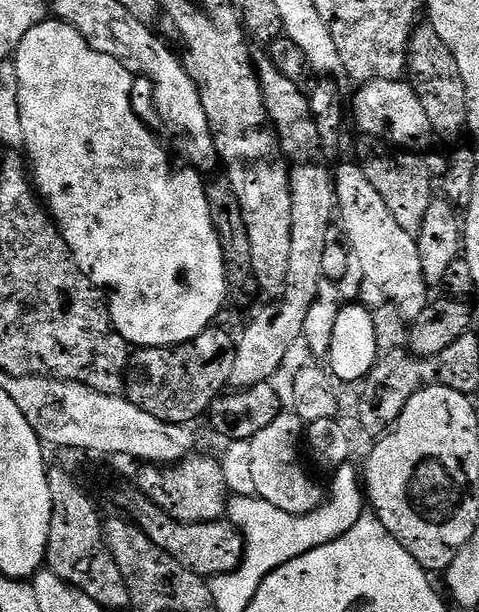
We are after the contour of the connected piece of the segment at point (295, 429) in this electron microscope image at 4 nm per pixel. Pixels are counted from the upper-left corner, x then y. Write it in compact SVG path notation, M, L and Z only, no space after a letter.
M292 410L282 411L280 416L271 422L271 426L259 430L253 439L248 441L249 476L253 479L252 491L262 500L287 510L292 516L302 516L314 512L323 502L323 492L315 481L309 477L307 469L301 465L301 456L297 453L297 435L303 432L303 422Z

